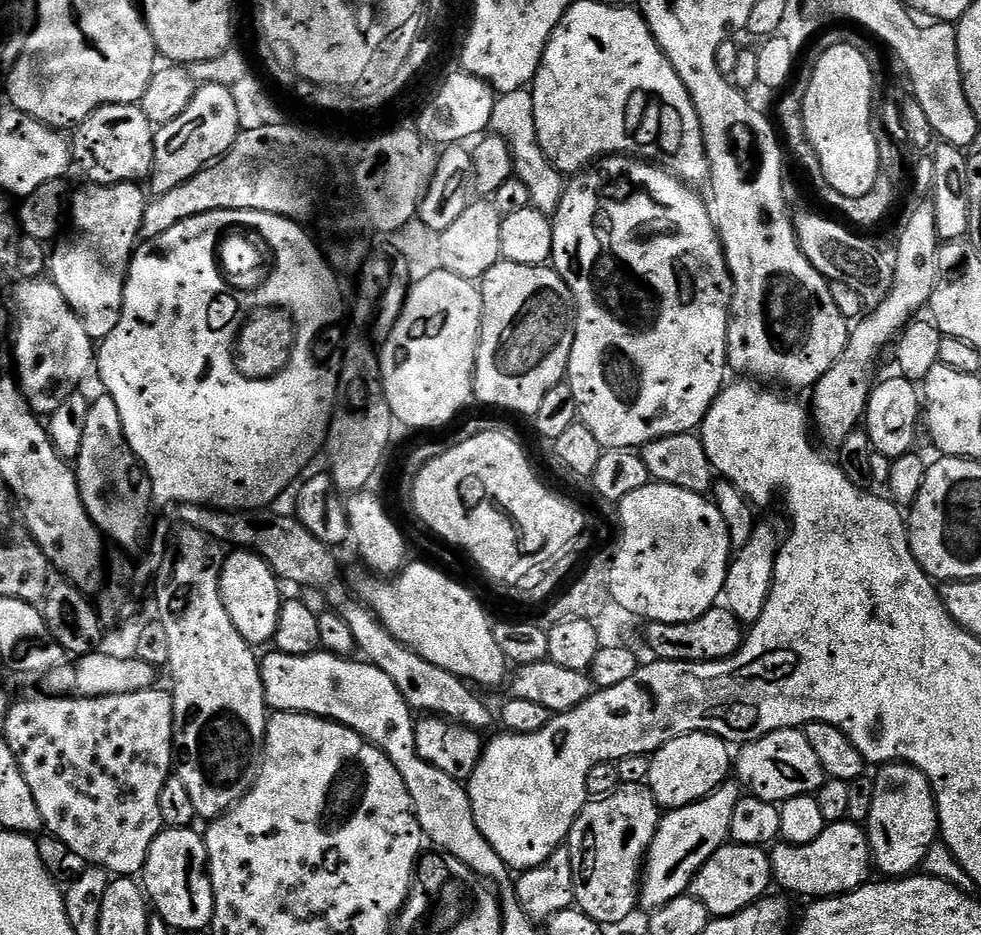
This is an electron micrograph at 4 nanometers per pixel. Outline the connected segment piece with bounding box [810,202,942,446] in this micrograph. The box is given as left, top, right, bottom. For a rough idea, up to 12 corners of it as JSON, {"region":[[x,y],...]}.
{"region":[[931,202],[894,247],[890,294],[855,321],[811,389],[814,428],[861,427],[872,371],[932,299],[941,238]]}

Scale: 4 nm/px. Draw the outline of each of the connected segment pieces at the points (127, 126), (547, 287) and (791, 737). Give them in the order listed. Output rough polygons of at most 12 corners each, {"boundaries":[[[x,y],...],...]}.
{"boundaries":[[[135,104],[75,125],[70,160],[88,184],[140,182],[154,126]],[[551,266],[482,278],[474,396],[535,417],[568,374],[576,302]],[[800,728],[743,745],[734,776],[775,805],[826,779]]]}

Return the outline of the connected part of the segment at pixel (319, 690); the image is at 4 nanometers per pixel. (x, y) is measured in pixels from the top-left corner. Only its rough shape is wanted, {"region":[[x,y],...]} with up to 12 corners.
{"region":[[323,650],[260,666],[273,713],[355,730],[394,762],[425,837],[493,885],[508,864],[467,787],[420,757],[398,686]]}

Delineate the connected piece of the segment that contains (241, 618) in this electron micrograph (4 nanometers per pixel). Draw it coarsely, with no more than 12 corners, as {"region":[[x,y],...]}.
{"region":[[227,553],[220,593],[238,634],[275,641],[285,597],[261,556]]}

